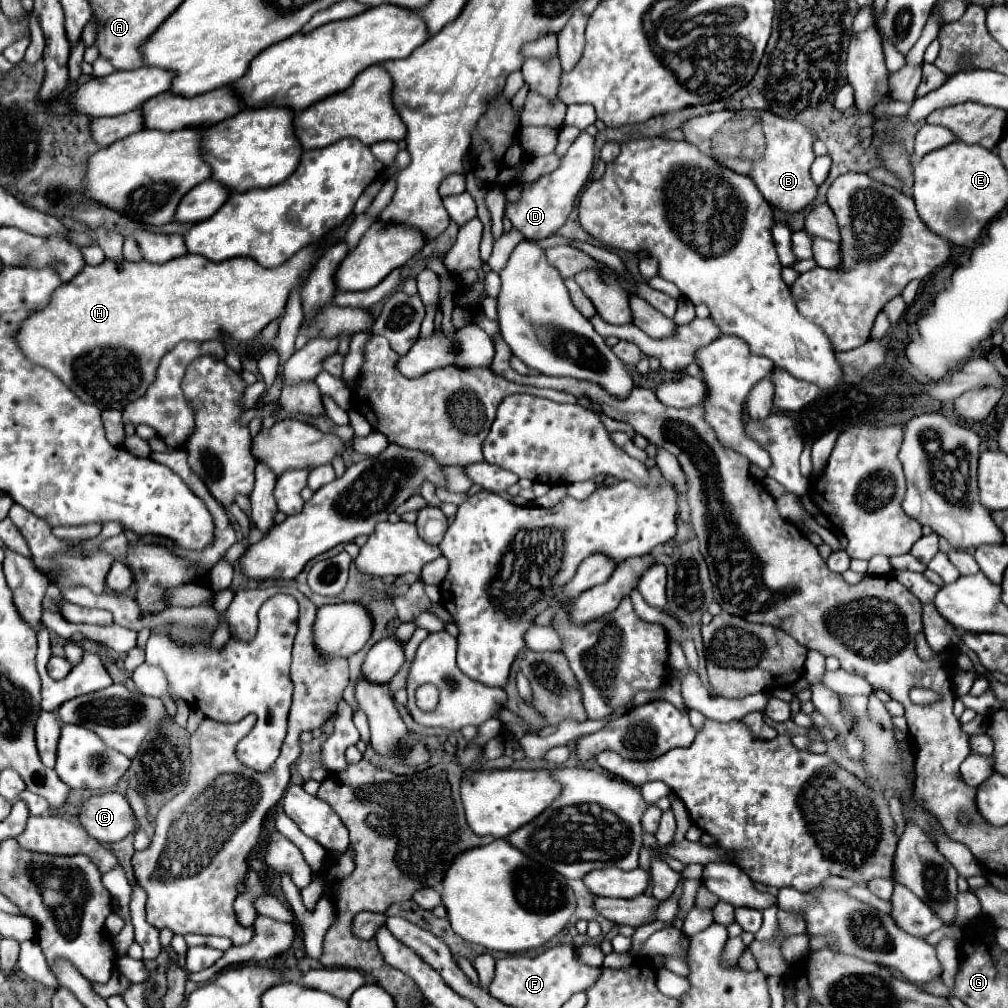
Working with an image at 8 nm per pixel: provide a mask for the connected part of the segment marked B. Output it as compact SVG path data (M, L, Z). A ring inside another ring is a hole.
M754 111L754 115L758 115L758 119L762 121L766 135L766 155L756 161L746 161L746 169L750 169L748 175L772 207L782 209L784 213L798 213L814 201L818 191L818 187L810 179L810 165L814 161L812 147L816 135L808 125L792 117L778 117L766 111Z

